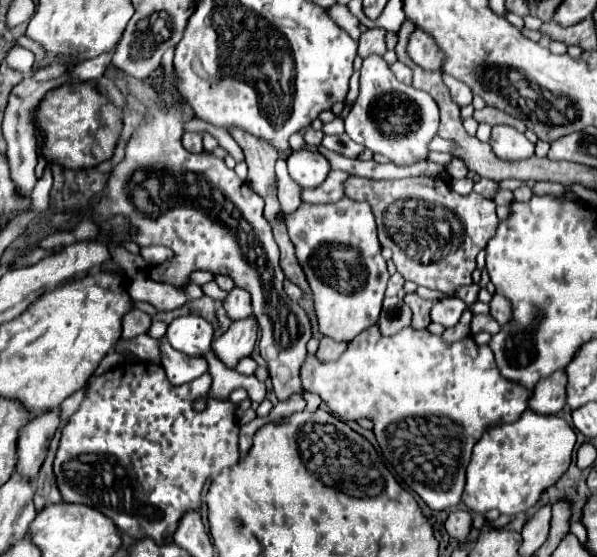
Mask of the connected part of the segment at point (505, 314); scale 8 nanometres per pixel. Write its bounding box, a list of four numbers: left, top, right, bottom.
[490,295,512,325]

